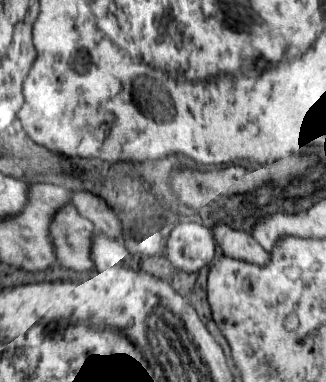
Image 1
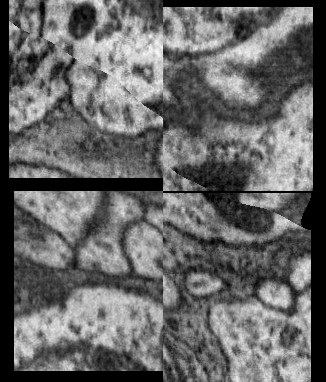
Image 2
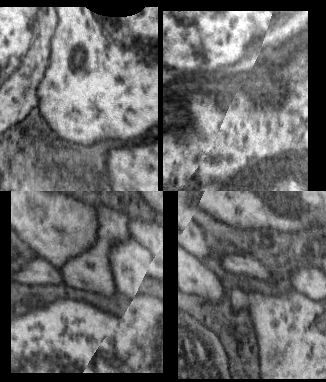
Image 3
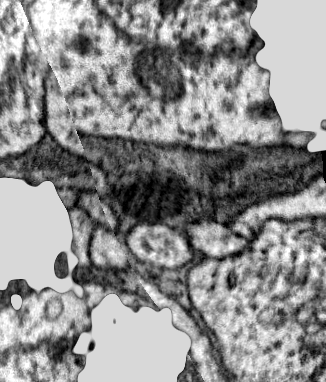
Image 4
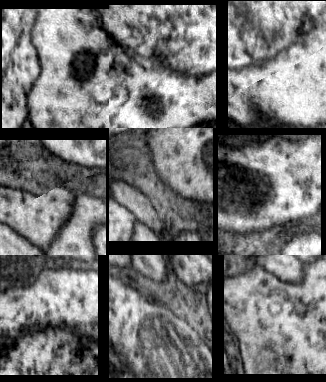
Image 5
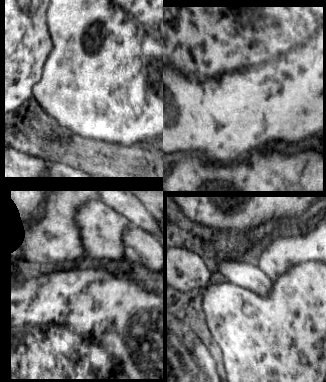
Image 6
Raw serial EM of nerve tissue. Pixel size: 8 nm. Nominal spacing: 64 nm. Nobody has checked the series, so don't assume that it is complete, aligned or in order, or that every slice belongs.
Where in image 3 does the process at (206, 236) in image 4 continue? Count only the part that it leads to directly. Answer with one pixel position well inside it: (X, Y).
(310, 281)

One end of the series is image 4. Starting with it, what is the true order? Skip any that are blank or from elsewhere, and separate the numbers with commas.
4, 1, 6, 5, 2, 3

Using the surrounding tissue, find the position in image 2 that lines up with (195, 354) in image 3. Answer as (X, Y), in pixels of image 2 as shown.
(171, 375)

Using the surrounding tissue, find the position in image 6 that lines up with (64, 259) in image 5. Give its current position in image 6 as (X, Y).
(63, 266)

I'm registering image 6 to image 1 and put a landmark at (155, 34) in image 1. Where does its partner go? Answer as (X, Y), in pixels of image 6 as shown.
(163, 32)

